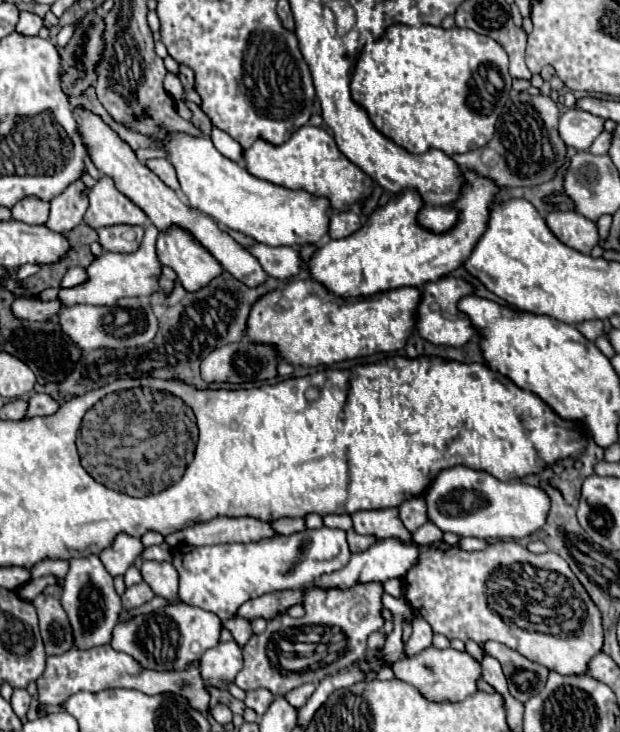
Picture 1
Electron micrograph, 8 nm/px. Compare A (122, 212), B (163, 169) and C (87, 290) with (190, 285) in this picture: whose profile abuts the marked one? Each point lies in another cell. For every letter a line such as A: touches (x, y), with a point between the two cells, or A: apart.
A: apart
B: apart
C: touches (156, 250)

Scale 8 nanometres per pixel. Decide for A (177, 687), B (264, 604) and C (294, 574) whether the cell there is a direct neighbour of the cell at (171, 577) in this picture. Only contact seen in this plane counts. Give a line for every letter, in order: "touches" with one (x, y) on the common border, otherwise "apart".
A: apart
B: apart
C: touches (178, 578)

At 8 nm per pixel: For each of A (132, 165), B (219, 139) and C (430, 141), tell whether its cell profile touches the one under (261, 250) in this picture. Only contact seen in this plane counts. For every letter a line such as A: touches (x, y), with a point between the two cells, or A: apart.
A: touches (256, 259)
B: apart
C: apart

